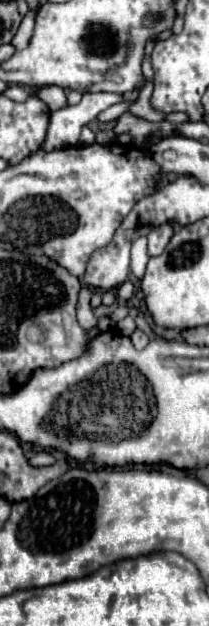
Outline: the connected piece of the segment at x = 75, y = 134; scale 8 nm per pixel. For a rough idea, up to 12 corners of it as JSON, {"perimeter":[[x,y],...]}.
{"perimeter":[[85,93],[53,111],[43,149],[77,145],[81,127],[125,99]]}

